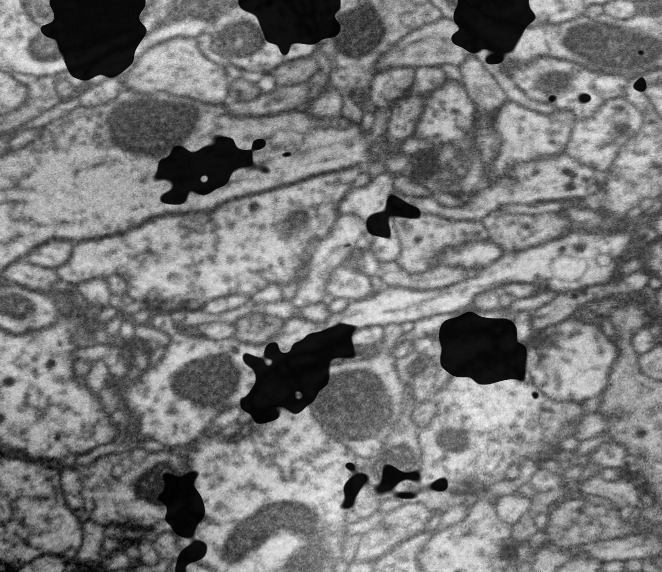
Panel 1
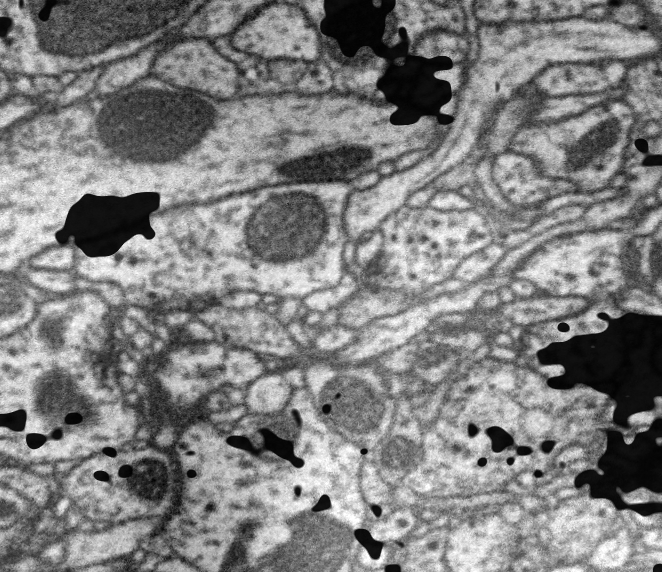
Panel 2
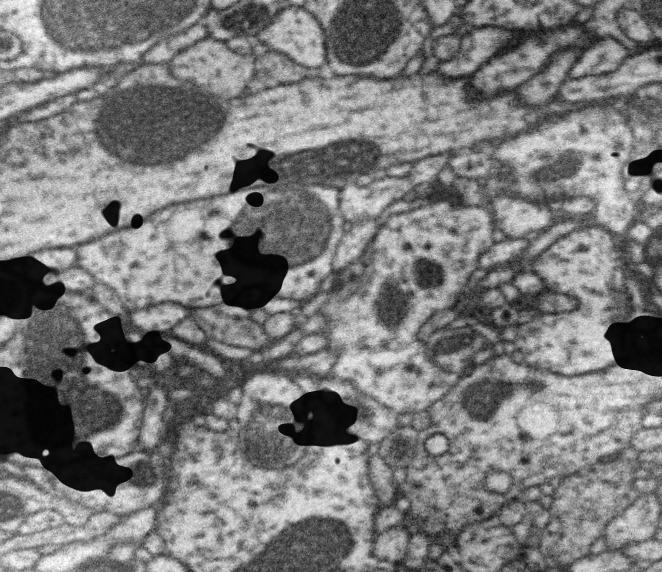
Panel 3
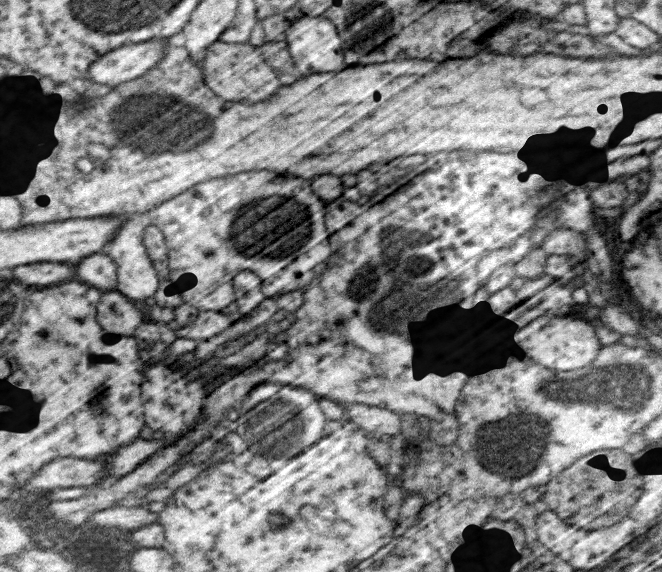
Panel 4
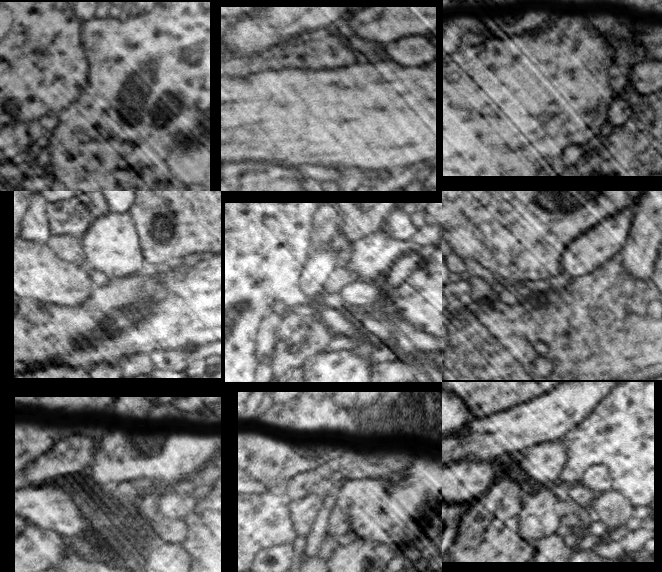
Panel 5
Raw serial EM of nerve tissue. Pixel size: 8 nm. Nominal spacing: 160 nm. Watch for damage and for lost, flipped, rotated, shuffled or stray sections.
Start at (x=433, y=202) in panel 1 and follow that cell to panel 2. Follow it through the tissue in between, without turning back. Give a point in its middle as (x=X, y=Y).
(x=521, y=179)

